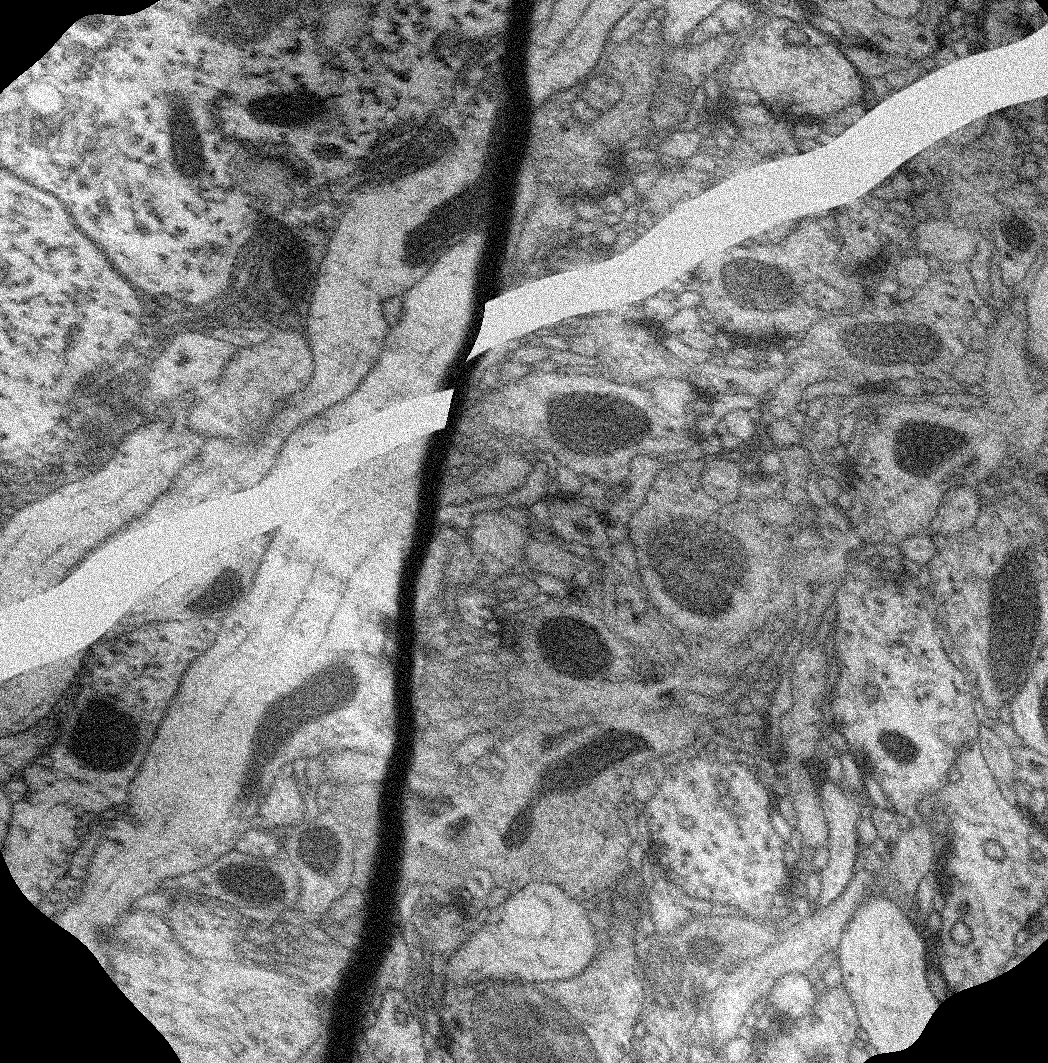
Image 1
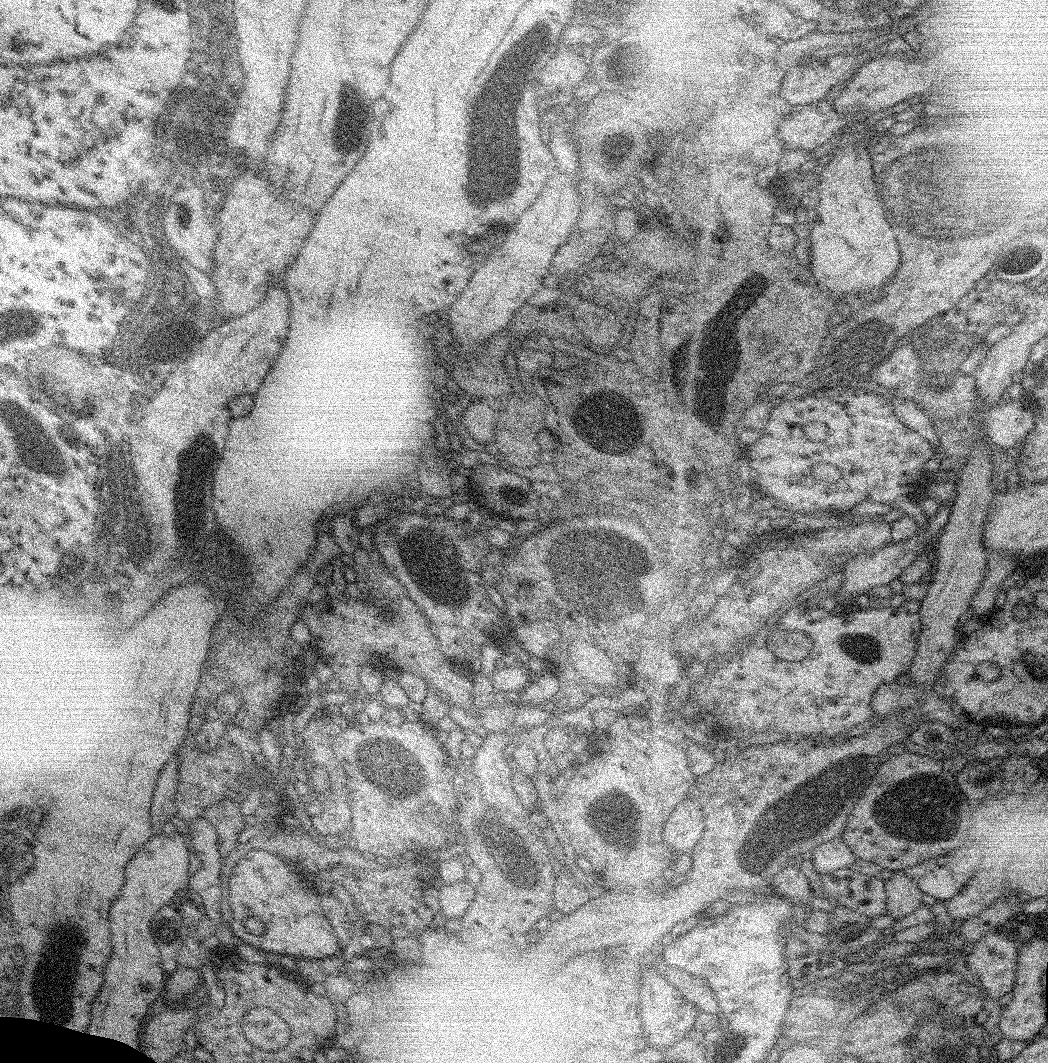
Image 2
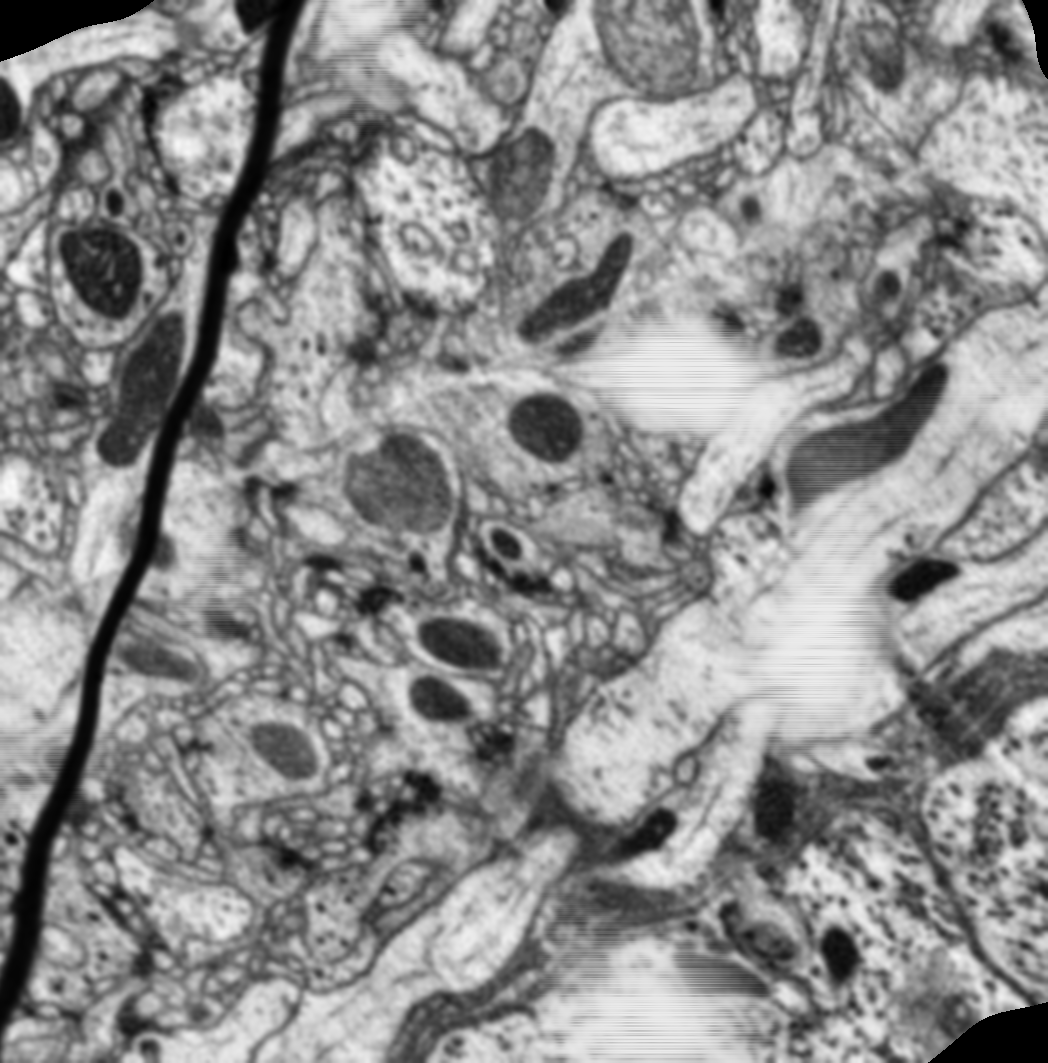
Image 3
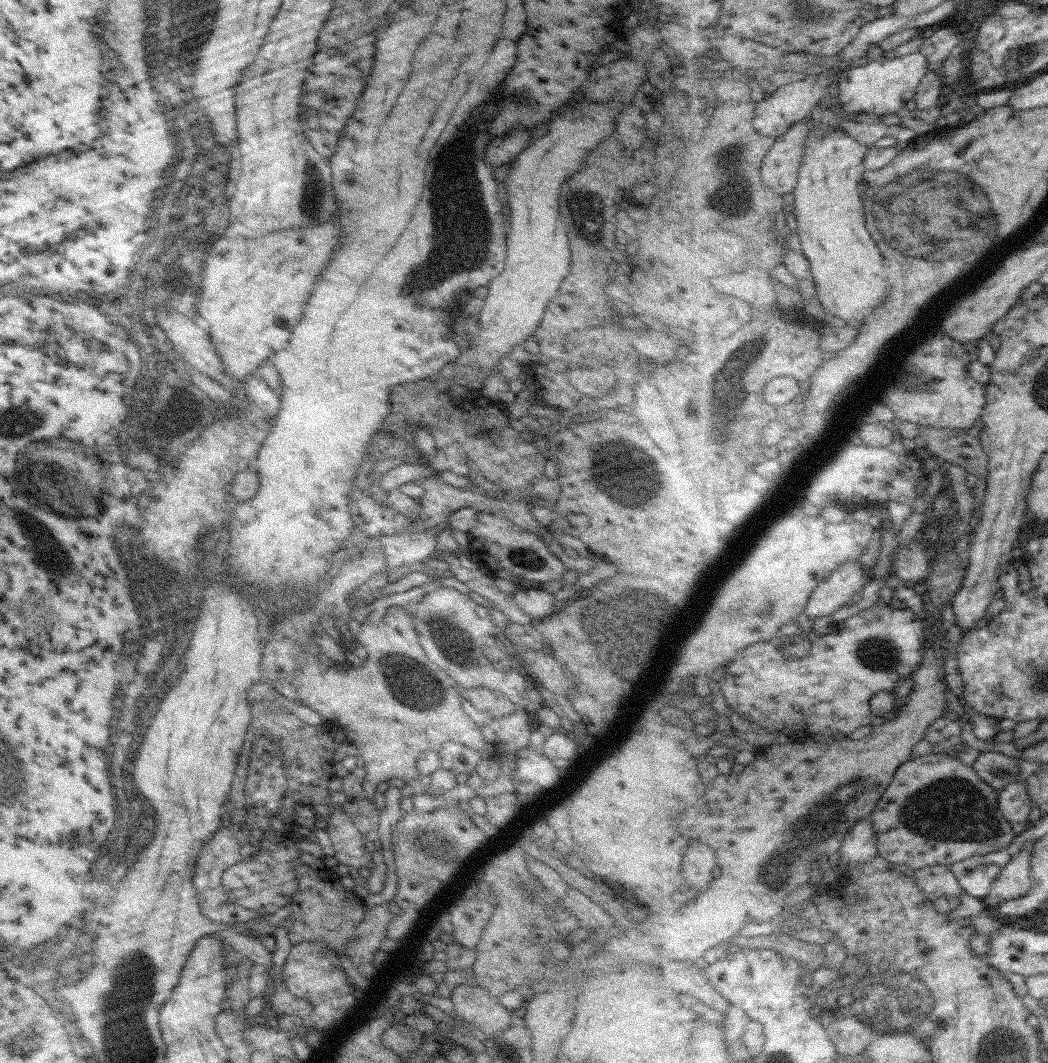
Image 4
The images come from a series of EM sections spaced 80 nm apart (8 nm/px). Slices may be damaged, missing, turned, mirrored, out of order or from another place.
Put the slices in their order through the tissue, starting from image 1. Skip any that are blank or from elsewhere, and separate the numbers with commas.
1, 2, 3, 4

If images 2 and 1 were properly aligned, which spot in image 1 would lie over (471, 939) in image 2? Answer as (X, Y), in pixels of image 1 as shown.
(952, 265)

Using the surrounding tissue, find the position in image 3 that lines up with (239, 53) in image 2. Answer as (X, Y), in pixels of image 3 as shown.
(1020, 658)

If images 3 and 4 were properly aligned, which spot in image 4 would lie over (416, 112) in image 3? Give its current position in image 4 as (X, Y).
(905, 409)

